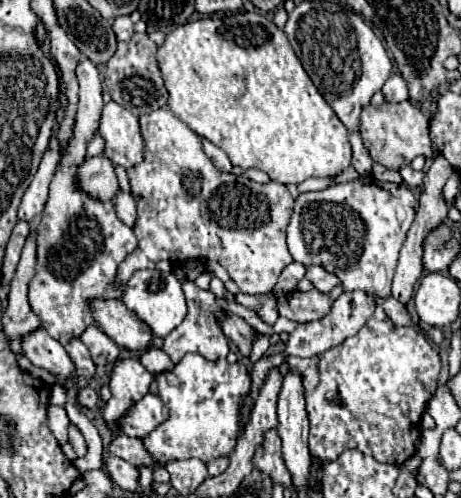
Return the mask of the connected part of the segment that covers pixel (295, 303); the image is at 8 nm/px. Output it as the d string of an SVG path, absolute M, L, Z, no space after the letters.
M317 289L307 293L289 293L277 299L277 309L287 319L299 323L311 323L323 319L333 307L333 299L329 293L321 293Z

